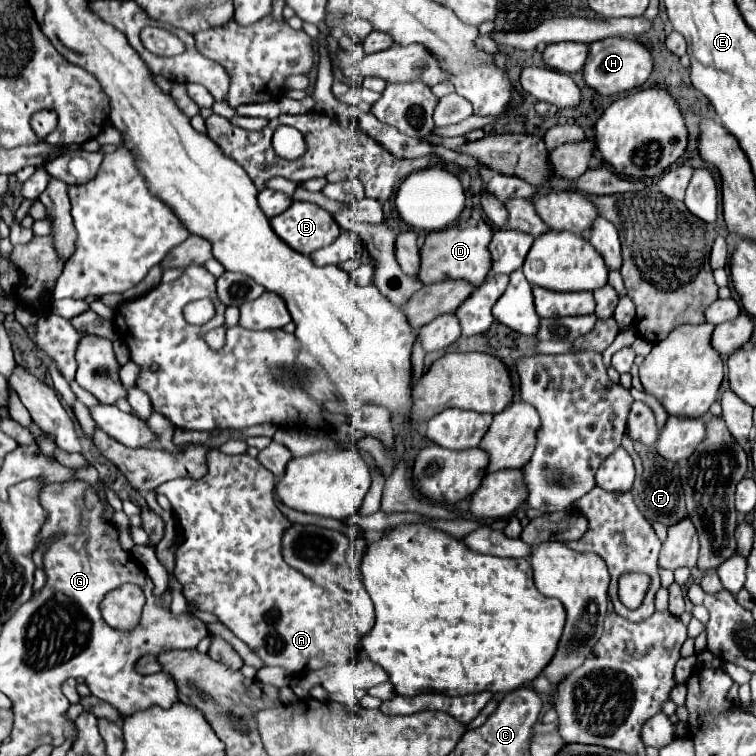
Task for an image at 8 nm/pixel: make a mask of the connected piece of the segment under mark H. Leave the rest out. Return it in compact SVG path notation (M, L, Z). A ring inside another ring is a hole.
M611 37L611 39L601 39L597 43L591 43L591 51L583 67L587 85L603 95L617 95L635 89L649 79L651 71L653 71L653 57L649 49L635 39L623 39L623 37Z

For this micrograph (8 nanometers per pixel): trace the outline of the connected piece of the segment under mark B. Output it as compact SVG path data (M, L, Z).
M293 201L293 205L271 219L273 231L295 251L311 255L313 251L333 243L341 227L317 203Z

